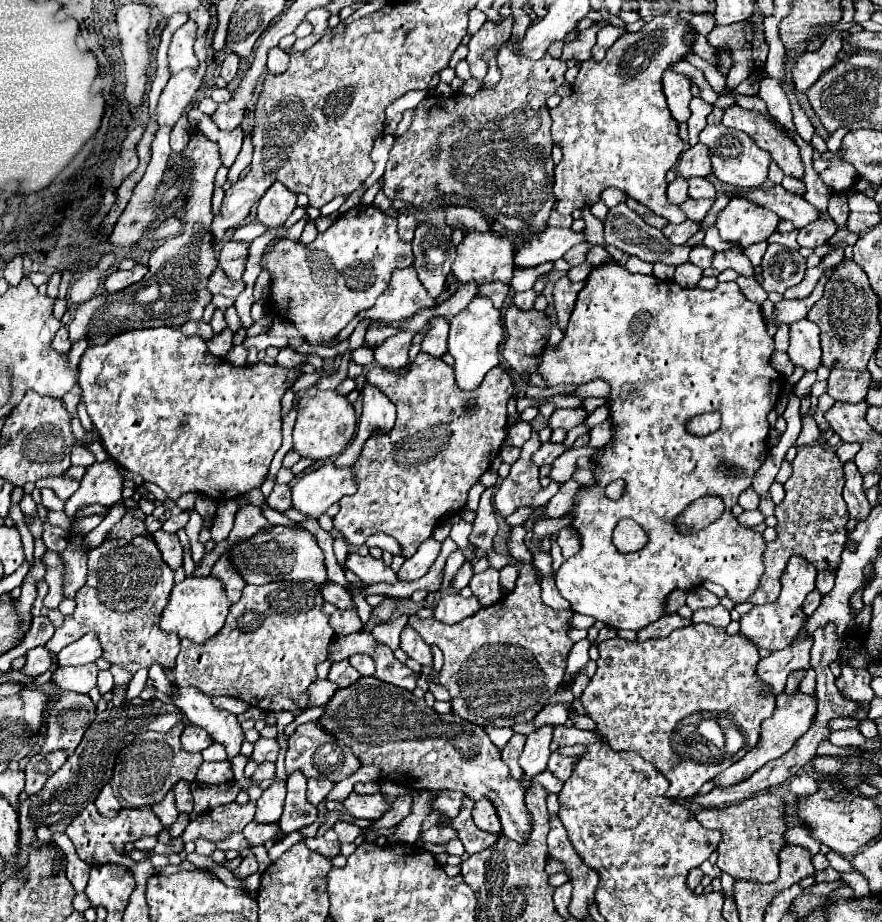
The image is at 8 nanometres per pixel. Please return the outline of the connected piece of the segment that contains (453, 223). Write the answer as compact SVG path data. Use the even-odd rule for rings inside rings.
M449 206L449 210L445 210L447 214L447 222L451 228L463 228L463 230L479 230L479 232L489 232L491 226L489 222L483 218L483 214L479 214L473 208L467 206Z

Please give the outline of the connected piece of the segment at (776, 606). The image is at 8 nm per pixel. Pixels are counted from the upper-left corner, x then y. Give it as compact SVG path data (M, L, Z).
M793 554L781 574L781 594L775 602L765 606L755 606L749 614L741 618L741 634L747 636L751 642L755 642L759 648L771 648L771 650L783 650L785 646L791 646L797 638L803 636L803 626L807 616L803 614L803 600L805 596L815 588L815 576L817 570L811 562L807 562L803 556Z

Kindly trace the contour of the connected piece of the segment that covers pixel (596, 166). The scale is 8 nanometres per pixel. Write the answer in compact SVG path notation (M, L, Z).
M659 16L647 22L639 32L625 32L607 50L603 62L581 62L581 70L573 84L573 94L563 98L561 104L551 110L551 134L553 140L563 148L563 160L555 166L555 196L559 214L567 216L577 208L591 208L595 202L599 202L599 196L605 188L619 188L657 216L667 218L671 224L681 224L687 220L685 212L669 204L665 196L665 174L677 164L685 144L679 138L677 122L667 108L661 76L669 66L681 62L693 52L693 42L695 28L691 20L681 20L679 16Z

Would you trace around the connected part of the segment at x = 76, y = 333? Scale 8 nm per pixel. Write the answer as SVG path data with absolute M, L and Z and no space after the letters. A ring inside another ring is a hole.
M191 134L189 146L183 150L185 166L177 170L177 174L185 174L189 178L187 206L185 206L185 230L177 238L165 240L163 246L151 252L149 272L137 284L129 286L125 292L103 296L93 296L85 304L77 306L75 316L69 324L69 340L77 342L77 338L91 338L93 344L105 344L117 334L135 330L135 328L157 328L169 326L179 328L189 320L201 320L205 306L211 302L213 294L207 290L209 276L217 270L217 258L213 250L213 212L211 212L211 196L213 196L213 180L215 172L221 166L219 146L209 142L201 134Z

